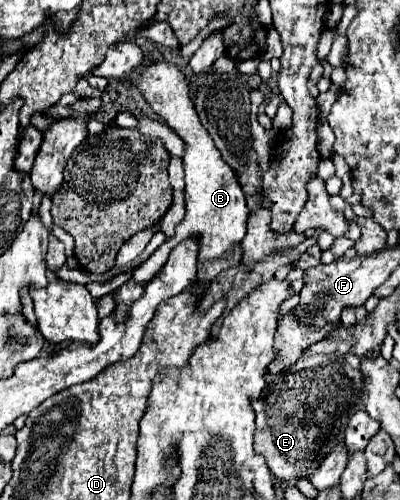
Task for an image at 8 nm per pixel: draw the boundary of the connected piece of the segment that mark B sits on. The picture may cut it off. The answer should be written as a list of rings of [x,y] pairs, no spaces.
[[[162,60],[158,64],[144,68],[138,88],[144,94],[146,102],[152,106],[152,112],[156,112],[160,118],[164,118],[166,124],[170,128],[174,128],[186,142],[186,152],[182,158],[184,172],[186,172],[186,190],[184,190],[186,216],[176,226],[174,238],[162,243],[133,272],[130,282],[134,283],[149,281],[164,265],[172,248],[192,234],[200,236],[200,262],[214,262],[214,260],[230,254],[234,250],[234,246],[238,246],[242,242],[242,238],[246,236],[246,218],[250,214],[246,208],[246,196],[244,196],[238,180],[234,178],[234,172],[222,160],[222,154],[218,154],[212,138],[206,134],[206,128],[198,120],[194,102],[190,100],[190,94],[188,94],[188,84],[184,80],[184,74],[174,64]]]

